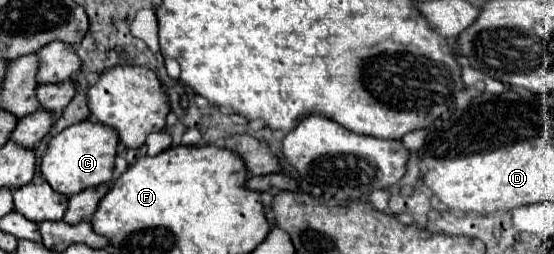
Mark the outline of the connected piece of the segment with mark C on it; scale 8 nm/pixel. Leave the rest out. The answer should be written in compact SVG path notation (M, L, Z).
M82 120L50 138L48 148L40 162L40 172L44 180L52 186L52 190L64 196L72 196L82 192L84 188L112 180L116 148L118 148L118 134L112 132L110 126L92 120Z

